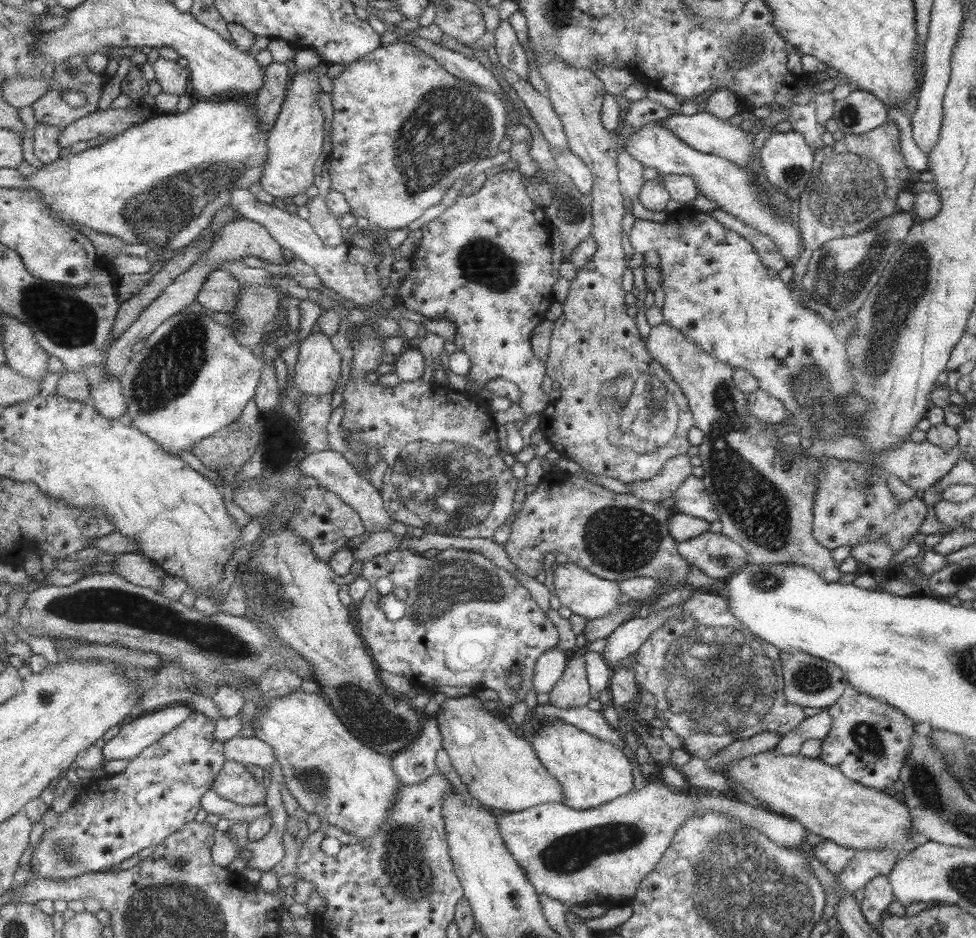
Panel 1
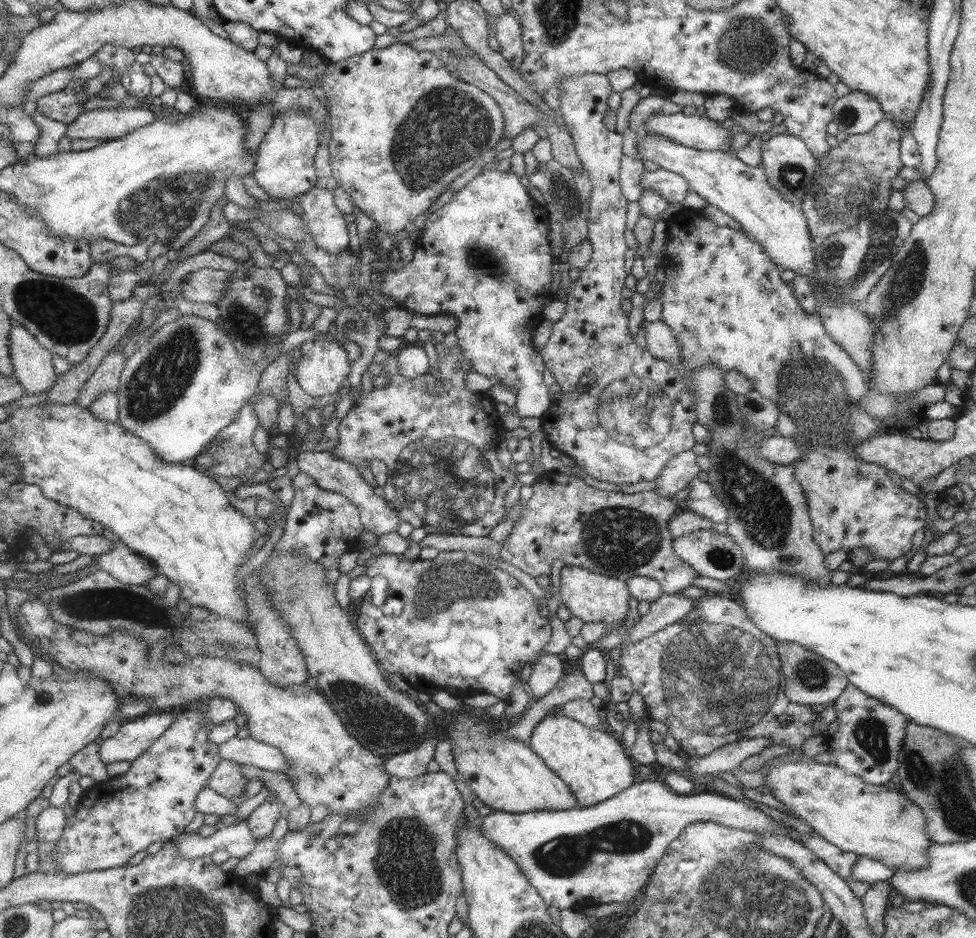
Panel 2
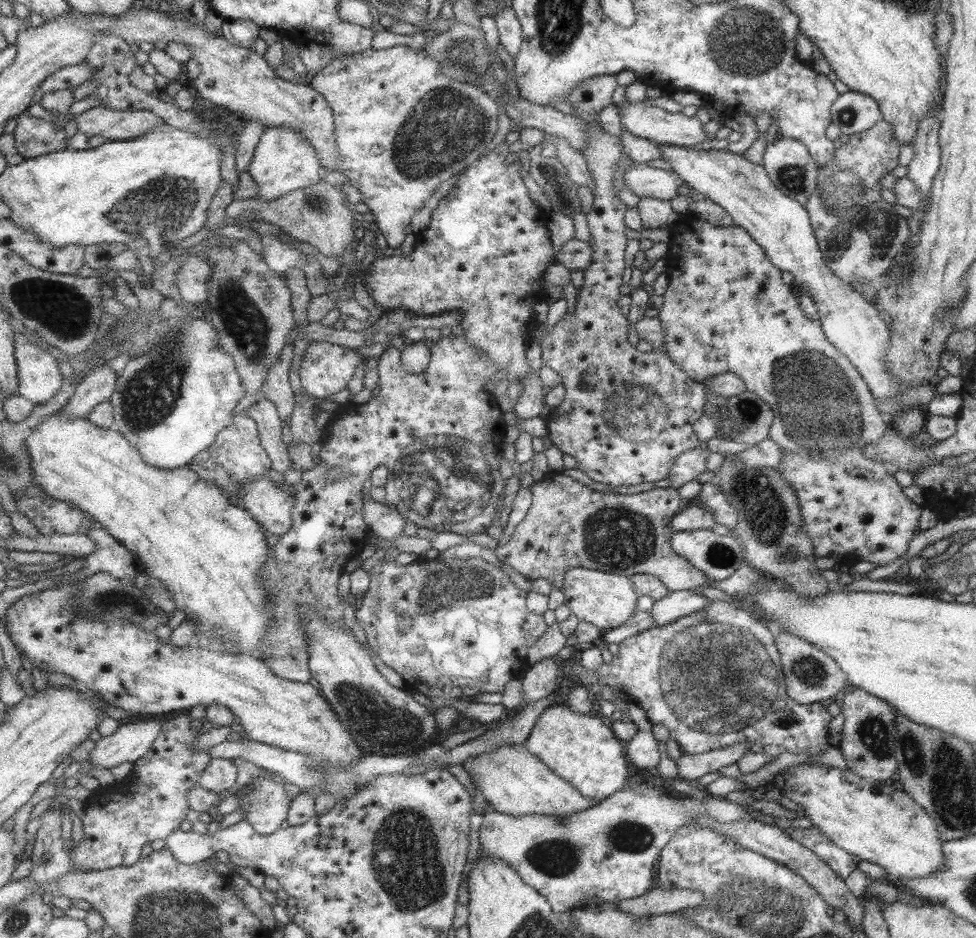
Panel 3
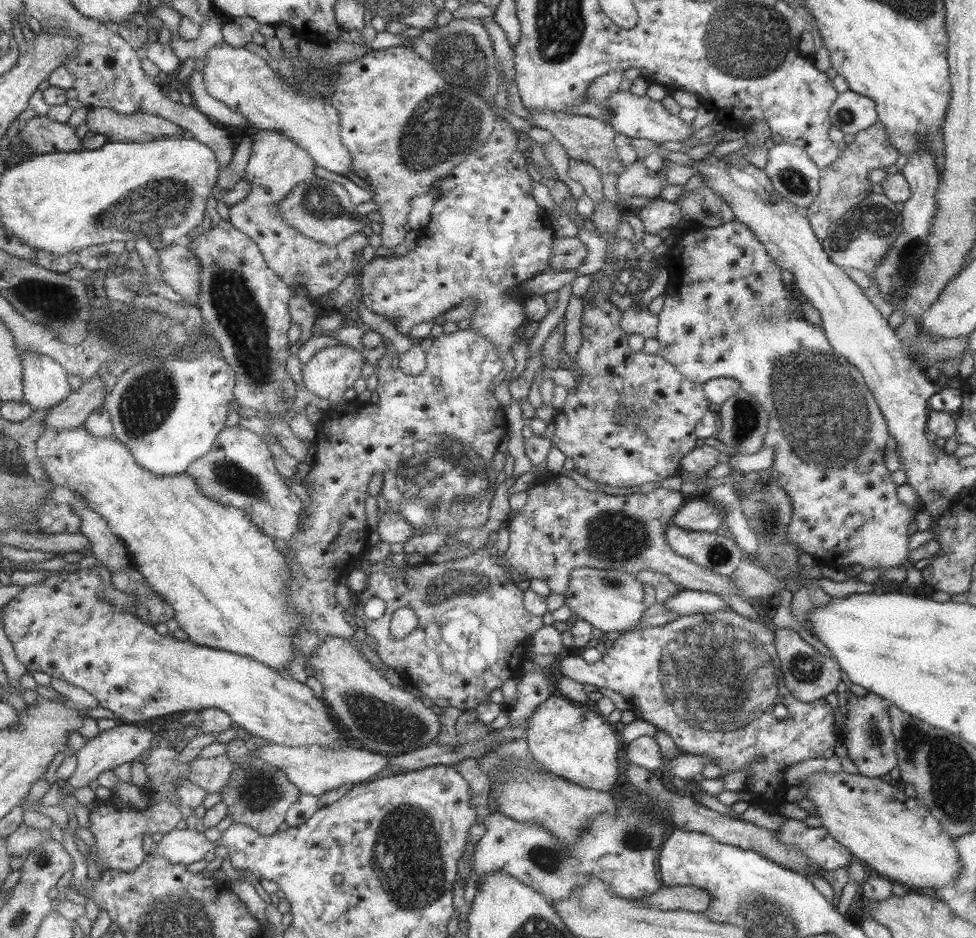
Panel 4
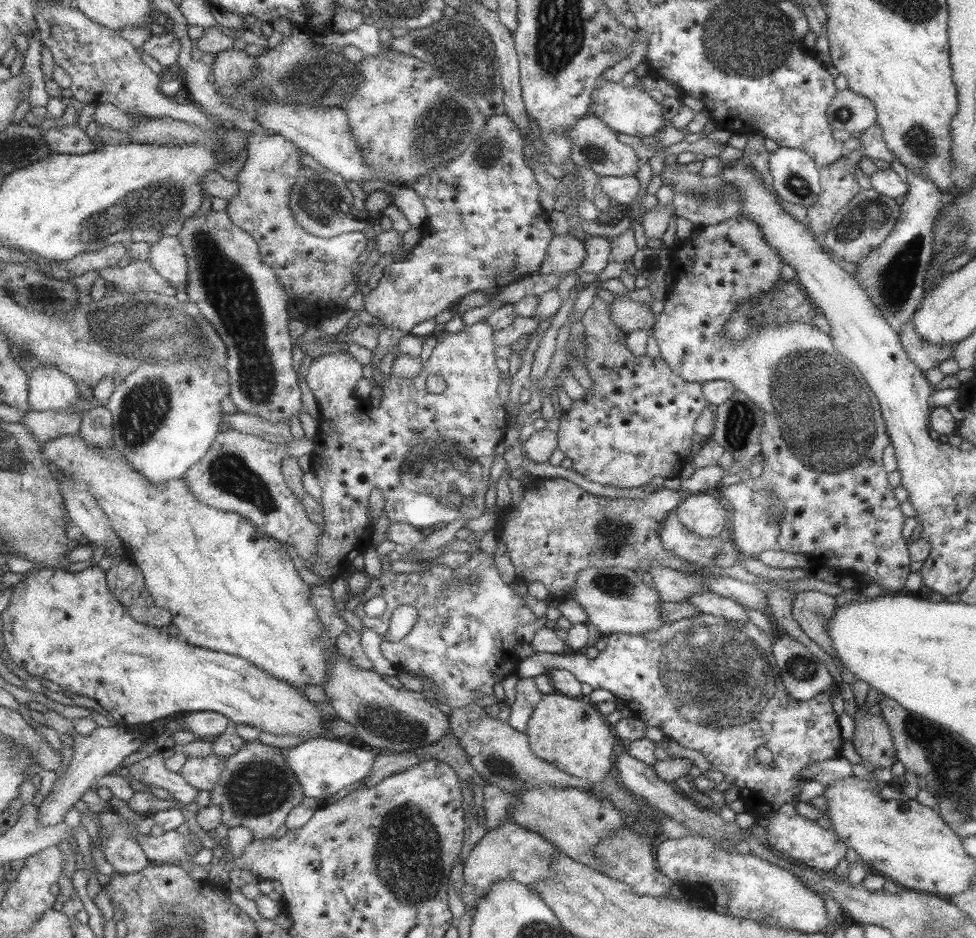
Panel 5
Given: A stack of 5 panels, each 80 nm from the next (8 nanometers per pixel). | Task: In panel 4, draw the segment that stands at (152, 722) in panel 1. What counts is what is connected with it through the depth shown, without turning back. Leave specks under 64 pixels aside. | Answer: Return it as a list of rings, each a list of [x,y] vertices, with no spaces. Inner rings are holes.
[[[122,724],[111,730],[101,731],[96,737],[90,738],[79,752],[75,752],[77,767],[67,780],[66,788],[83,788],[89,782],[98,780],[99,775],[106,770],[113,770],[121,764],[137,760],[145,750],[151,748],[151,742],[157,733],[140,724]]]

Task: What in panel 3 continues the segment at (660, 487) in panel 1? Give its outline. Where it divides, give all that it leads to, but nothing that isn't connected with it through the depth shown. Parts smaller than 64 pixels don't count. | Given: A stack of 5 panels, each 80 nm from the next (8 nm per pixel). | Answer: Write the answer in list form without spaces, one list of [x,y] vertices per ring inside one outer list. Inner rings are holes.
[[[700,448],[682,452],[682,455],[674,460],[674,466],[666,476],[669,488],[677,491],[677,488],[686,482],[705,478],[706,458],[709,454],[709,450],[703,451]]]

